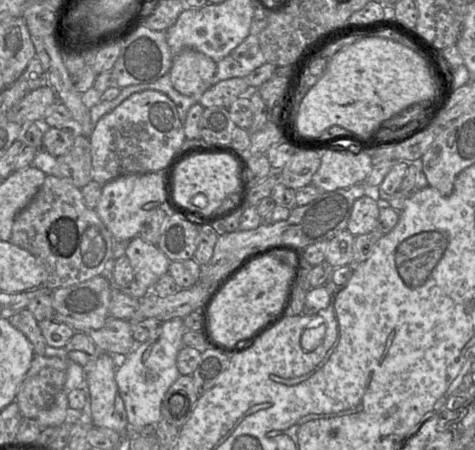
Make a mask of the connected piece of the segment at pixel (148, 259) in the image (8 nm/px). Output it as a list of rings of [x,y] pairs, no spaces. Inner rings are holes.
[[[138,235],[127,242],[125,255],[130,260],[135,280],[148,289],[168,273],[170,260],[167,256],[156,244],[144,241]]]

